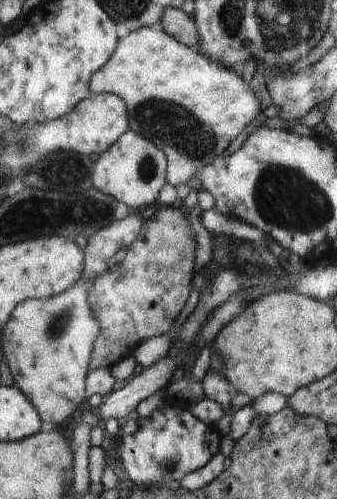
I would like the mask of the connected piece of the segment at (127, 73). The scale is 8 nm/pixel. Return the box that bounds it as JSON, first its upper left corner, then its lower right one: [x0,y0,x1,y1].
[90,26,262,188]

